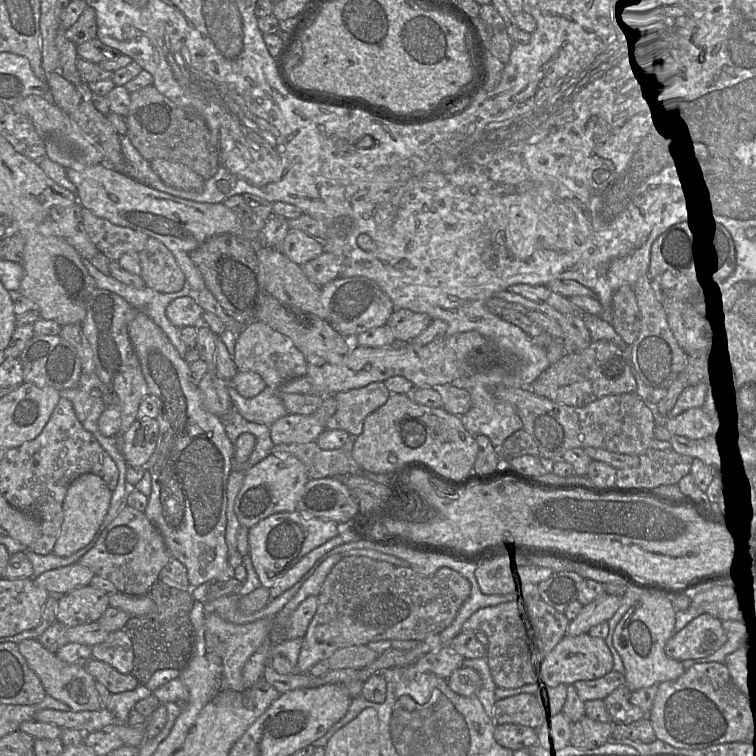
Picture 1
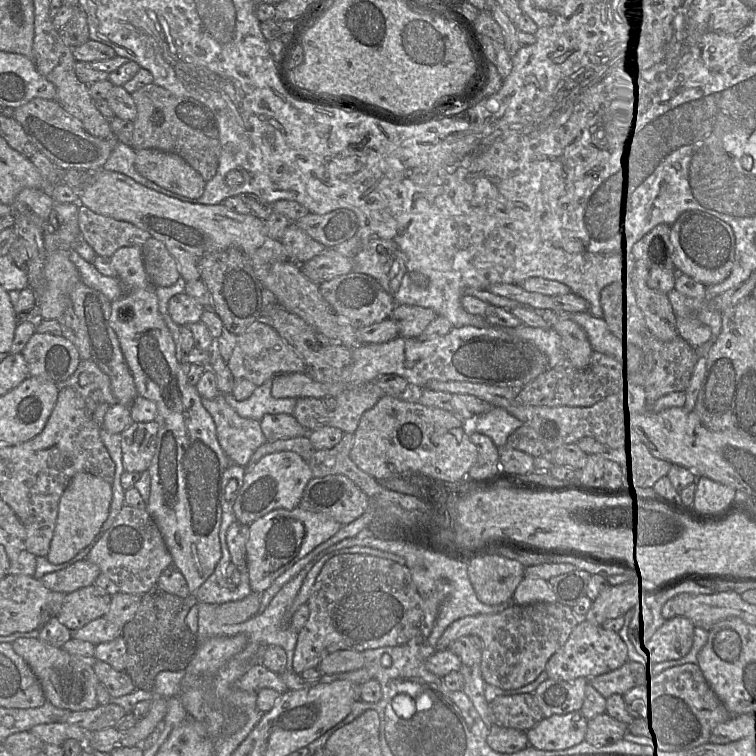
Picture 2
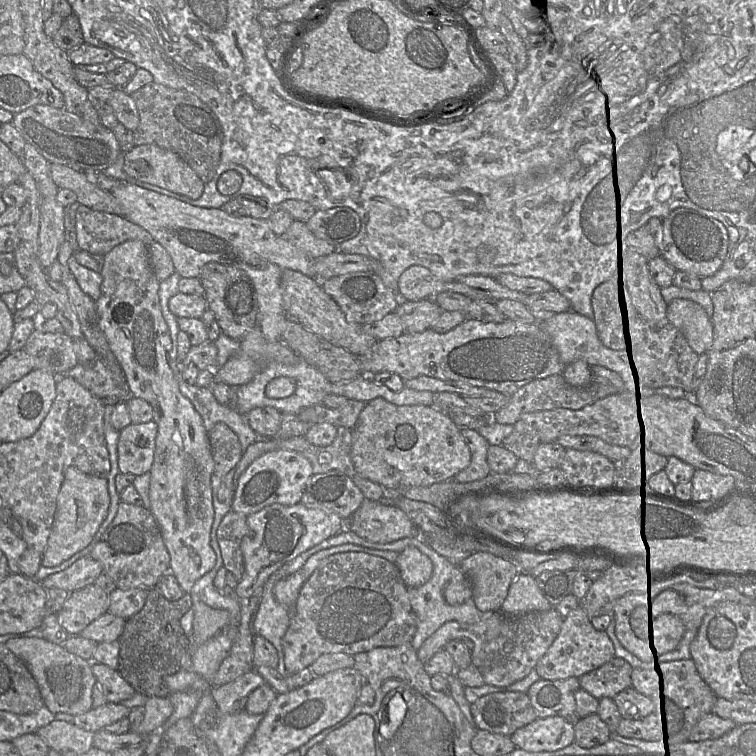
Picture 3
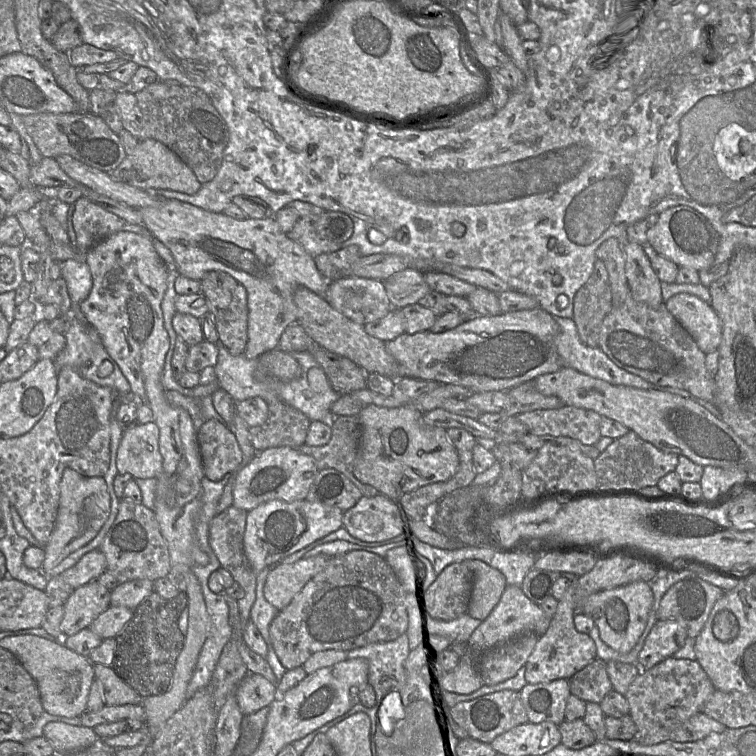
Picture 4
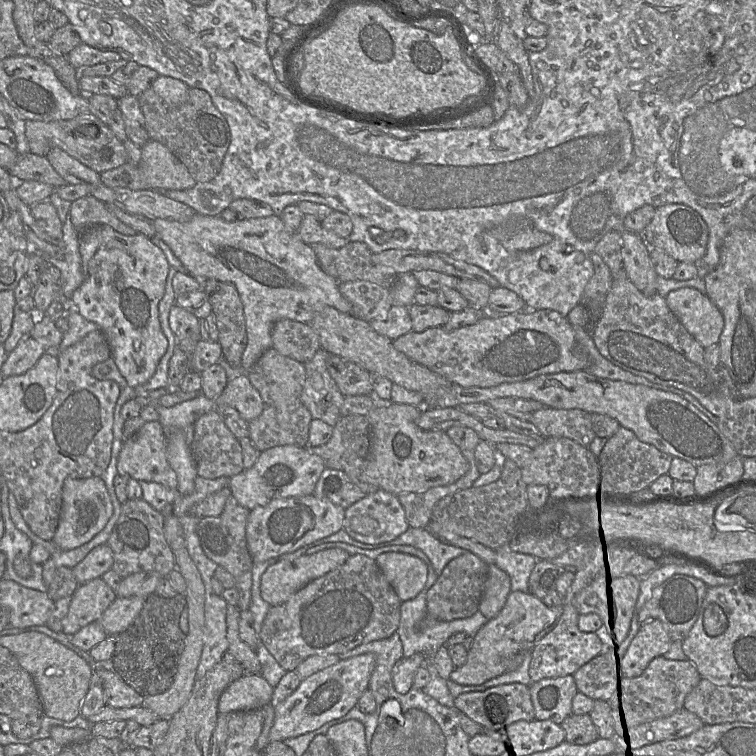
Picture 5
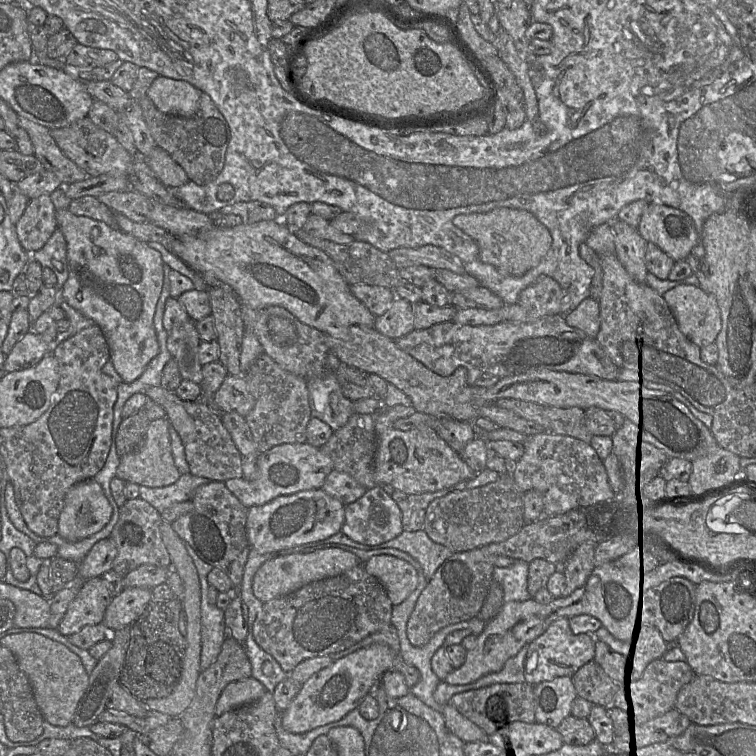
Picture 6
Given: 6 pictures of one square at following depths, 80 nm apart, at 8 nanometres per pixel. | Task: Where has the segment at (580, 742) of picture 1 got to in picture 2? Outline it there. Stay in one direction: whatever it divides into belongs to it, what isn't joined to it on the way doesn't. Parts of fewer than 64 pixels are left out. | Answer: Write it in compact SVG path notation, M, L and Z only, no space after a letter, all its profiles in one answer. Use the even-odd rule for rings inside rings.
M606 711L588 720L584 741L601 746L615 742L627 734L627 724L611 717Z

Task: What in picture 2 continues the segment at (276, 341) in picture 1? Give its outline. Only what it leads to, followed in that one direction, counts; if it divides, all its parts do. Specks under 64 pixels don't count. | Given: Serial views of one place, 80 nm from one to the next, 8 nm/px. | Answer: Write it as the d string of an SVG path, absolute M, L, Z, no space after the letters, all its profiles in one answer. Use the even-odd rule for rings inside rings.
M255 321L237 337L227 365L235 380L247 379L256 386L277 375L306 373L309 370L297 352L265 321Z

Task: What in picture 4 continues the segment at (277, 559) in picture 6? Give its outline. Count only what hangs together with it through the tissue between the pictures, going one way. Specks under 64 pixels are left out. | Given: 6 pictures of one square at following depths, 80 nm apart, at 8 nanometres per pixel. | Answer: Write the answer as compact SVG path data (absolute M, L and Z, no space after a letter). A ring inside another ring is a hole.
M319 555L279 565L270 571L264 584L265 599L279 611L284 609L304 586L329 563L330 556Z

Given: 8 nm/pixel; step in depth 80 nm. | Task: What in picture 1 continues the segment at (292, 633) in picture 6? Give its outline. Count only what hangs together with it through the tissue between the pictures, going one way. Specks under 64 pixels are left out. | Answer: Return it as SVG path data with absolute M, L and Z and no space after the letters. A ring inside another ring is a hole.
M347 556L330 571L318 594L318 607L302 638L296 665L300 673L308 673L315 664L327 660L335 651L354 645L367 645L380 640L434 639L455 619L471 592L470 582L460 573L443 567L425 576L411 567L394 566L365 556Z

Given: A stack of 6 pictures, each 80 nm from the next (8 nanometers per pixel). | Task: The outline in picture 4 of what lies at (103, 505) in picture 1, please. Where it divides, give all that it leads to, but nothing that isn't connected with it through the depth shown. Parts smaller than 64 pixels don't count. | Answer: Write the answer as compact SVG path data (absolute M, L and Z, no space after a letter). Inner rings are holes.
M66 468L60 480L60 497L54 528L44 546L42 572L49 572L72 552L95 538L110 514L111 499L103 477L86 477Z

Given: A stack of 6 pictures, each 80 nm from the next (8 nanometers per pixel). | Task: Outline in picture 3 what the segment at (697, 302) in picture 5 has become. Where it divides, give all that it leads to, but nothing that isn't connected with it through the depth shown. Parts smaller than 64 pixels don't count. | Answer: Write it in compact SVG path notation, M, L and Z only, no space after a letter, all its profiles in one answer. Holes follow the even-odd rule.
M677 298L668 306L668 318L697 354L708 353L714 342L714 325L702 306Z

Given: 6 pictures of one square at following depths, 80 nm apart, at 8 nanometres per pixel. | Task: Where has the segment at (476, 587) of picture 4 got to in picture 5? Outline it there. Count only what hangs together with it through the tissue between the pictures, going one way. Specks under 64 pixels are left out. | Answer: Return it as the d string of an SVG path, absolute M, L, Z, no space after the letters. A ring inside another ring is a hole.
M488 564L487 579L484 584L478 611L488 619L496 616L503 608L511 592L509 575L497 565Z

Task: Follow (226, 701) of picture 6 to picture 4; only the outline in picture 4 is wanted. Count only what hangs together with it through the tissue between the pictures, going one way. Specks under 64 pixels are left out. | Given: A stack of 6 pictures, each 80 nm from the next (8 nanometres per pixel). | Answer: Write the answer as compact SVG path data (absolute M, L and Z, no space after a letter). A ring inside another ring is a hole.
M247 674L238 684L235 696L243 715L269 707L277 698L276 684L258 674Z

